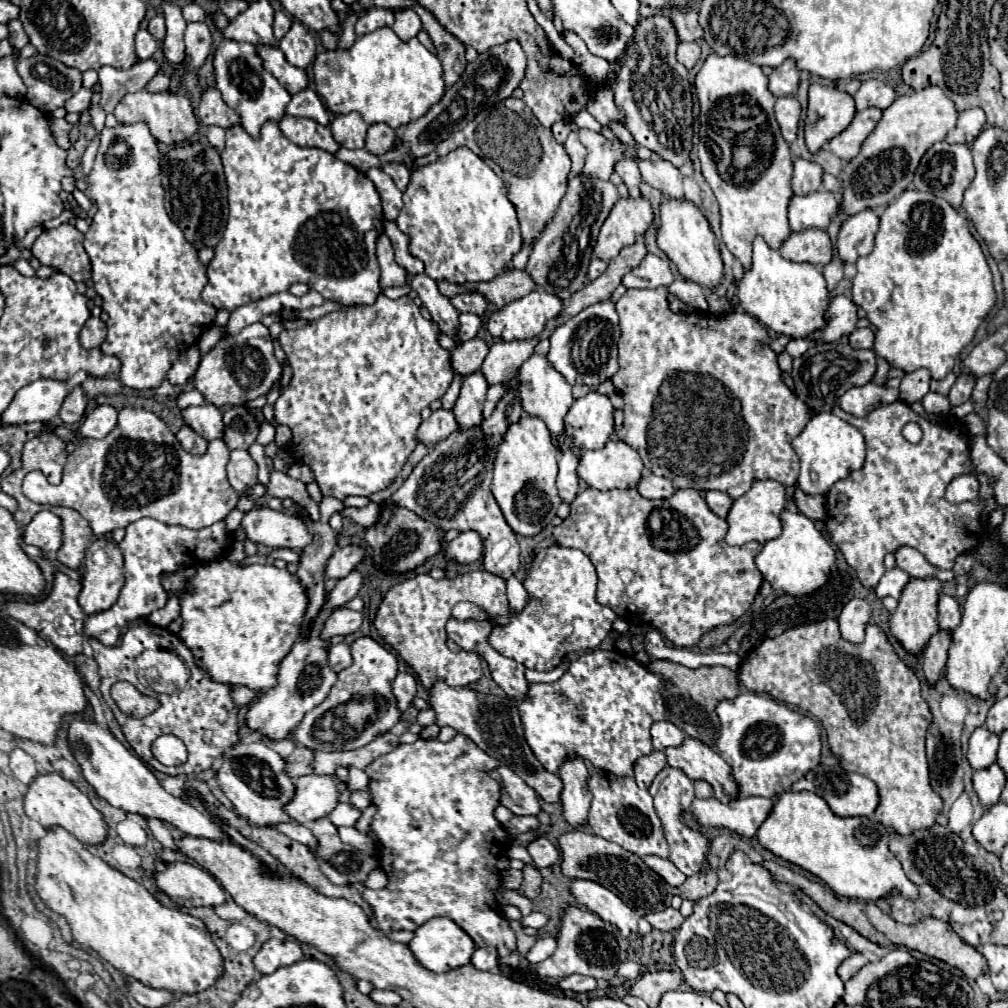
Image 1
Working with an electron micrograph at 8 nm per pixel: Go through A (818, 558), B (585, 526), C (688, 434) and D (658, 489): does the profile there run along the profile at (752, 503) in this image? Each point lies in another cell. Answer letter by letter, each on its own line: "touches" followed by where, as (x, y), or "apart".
A: touches (780, 525)
B: touches (740, 544)
C: touches (762, 479)
D: apart

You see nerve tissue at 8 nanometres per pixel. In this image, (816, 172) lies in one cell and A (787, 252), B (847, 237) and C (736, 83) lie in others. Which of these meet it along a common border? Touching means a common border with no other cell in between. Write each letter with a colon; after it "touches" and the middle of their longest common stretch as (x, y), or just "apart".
A: apart
B: apart
C: touches (790, 176)

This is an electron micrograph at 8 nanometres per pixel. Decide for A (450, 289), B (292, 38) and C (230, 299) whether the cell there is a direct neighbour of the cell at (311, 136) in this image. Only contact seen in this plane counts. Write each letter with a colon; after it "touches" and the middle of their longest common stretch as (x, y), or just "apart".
A: apart
B: apart
C: touches (298, 144)

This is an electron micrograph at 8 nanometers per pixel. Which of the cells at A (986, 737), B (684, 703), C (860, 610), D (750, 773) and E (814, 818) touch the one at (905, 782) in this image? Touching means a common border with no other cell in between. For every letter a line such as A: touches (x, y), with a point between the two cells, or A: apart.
A: apart
B: touches (738, 678)
C: touches (850, 640)
D: touches (786, 705)
E: touches (883, 824)

